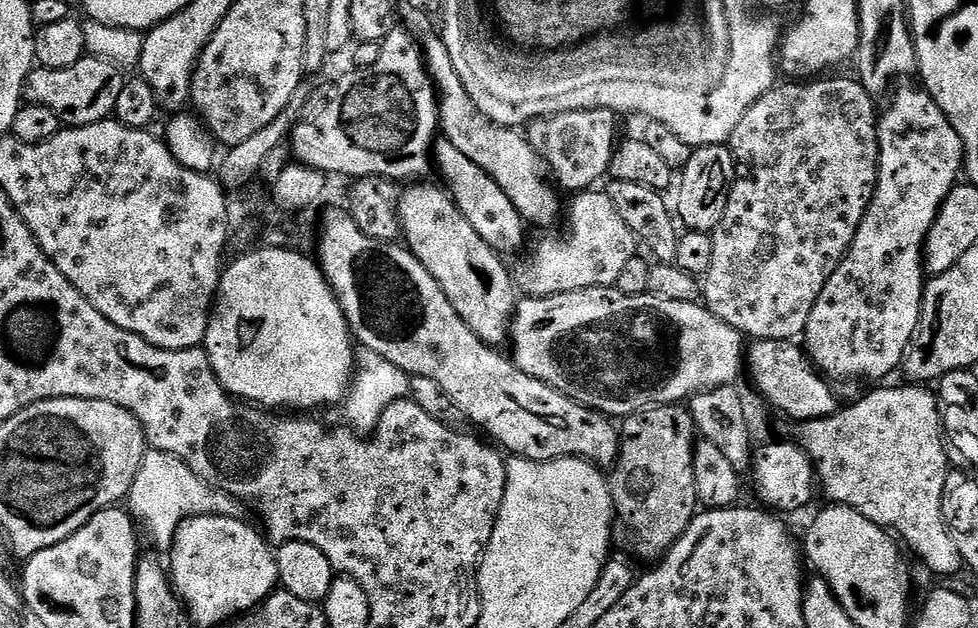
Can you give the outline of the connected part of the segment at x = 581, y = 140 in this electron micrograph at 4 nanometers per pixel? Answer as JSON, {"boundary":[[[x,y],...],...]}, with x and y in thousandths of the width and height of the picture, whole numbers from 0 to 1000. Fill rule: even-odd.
{"boundary":[[[619,172],[580,175],[560,189],[545,193],[539,201],[538,215],[548,244],[560,263],[563,285],[578,307],[592,309],[612,295],[609,291],[623,279],[622,266],[632,228],[630,191],[631,180]]]}

